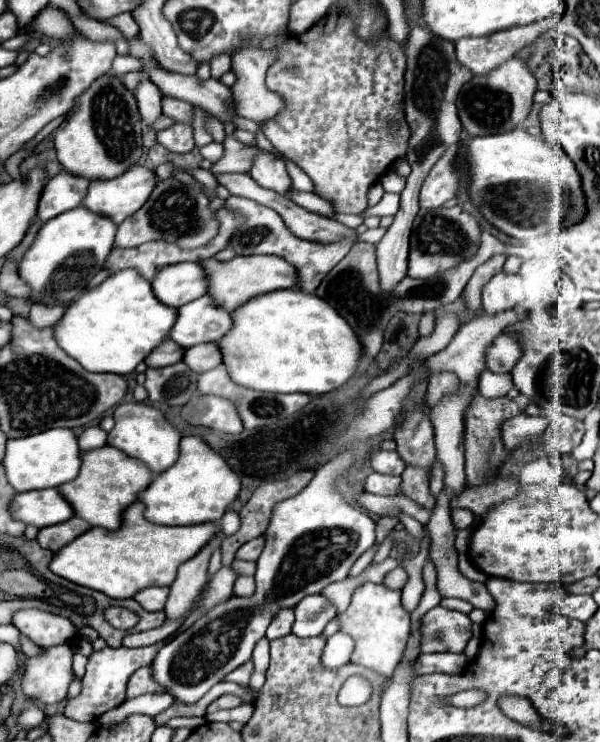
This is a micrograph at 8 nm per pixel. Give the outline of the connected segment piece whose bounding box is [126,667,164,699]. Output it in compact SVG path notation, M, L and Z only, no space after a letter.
M142 667L136 670L130 677L128 691L126 691L126 699L134 699L138 695L154 693L154 691L164 691L164 689L154 683L152 669L150 667Z

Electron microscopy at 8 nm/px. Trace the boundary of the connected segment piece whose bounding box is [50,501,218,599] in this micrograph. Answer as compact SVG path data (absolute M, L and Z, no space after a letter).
M132 503L132 517L122 519L122 527L116 531L92 527L72 543L56 551L56 559L50 563L50 571L88 589L102 591L112 599L128 599L138 591L152 585L172 585L178 567L194 557L216 535L216 523L188 525L188 527L164 527L144 519L144 503Z

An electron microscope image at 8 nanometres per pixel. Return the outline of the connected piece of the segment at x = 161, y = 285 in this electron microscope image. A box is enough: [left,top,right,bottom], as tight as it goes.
[152,263,206,307]

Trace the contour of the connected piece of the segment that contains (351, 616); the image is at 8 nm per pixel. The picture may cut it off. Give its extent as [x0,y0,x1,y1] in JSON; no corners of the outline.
[336,583,410,677]

